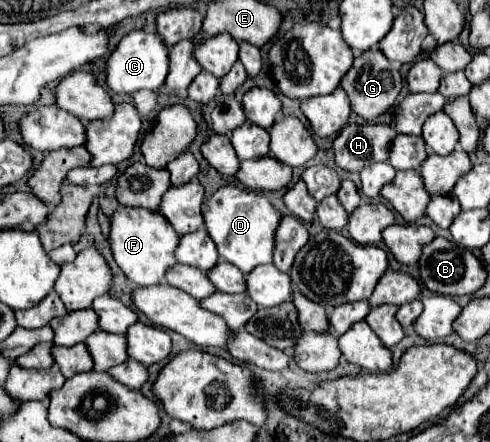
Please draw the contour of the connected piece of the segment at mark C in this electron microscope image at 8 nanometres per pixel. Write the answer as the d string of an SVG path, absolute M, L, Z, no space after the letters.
M131 31L121 39L117 49L107 59L107 83L115 93L135 93L141 89L159 91L165 85L169 73L169 49L165 41L155 33Z

